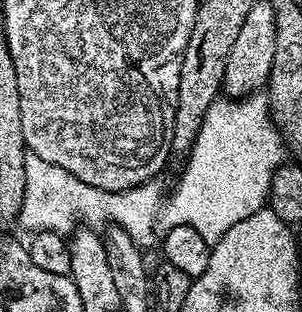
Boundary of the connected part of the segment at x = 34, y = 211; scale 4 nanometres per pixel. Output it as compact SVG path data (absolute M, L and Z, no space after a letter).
M252 93L242 97L220 97L215 102L209 105L209 109L205 113L205 121L201 125L201 129L197 133L197 141L192 145L190 151L185 156L187 164L183 167L183 172L179 175L179 180L175 183L175 188L171 191L171 196L168 197L167 203L163 200L163 191L158 187L158 182L152 181L150 183L143 183L139 187L134 187L128 191L102 191L93 185L85 185L77 177L73 177L73 173L69 173L65 169L61 169L57 165L53 165L49 161L45 161L45 157L37 157L36 155L27 154L25 157L25 201L19 210L19 218L17 220L18 226L23 226L27 233L34 233L36 231L58 231L60 233L70 233L75 230L76 226L86 221L91 225L99 225L95 223L106 224L110 221L112 224L123 227L128 231L129 237L133 239L136 245L142 249L148 249L154 245L156 246L157 237L162 236L165 231L165 222L163 223L163 210L168 207L171 210L170 226L189 225L193 229L197 229L197 233L201 233L201 237L205 237L205 241L214 245L233 225L237 225L237 221L245 221L245 217L249 217L253 213L257 213L262 207L268 206L269 196L271 194L271 182L273 181L273 173L278 167L283 166L285 162L285 144L283 135L276 129L275 124L271 118L271 108L269 106L269 99L266 94Z

